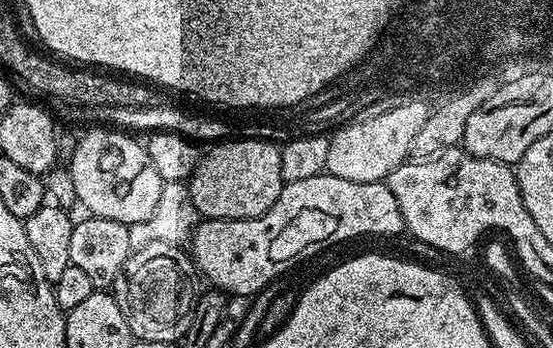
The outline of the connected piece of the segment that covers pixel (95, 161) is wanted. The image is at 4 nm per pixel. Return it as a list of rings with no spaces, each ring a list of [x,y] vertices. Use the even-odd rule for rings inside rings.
[[[89,126],[84,131],[85,133],[78,138],[77,145],[74,146],[73,153],[67,161],[71,182],[75,182],[77,204],[85,207],[84,211],[88,215],[111,218],[111,222],[123,222],[130,225],[149,218],[161,197],[163,181],[159,178],[159,170],[151,166],[151,158],[147,154],[144,143],[136,135],[125,130],[118,130],[113,126]]]

